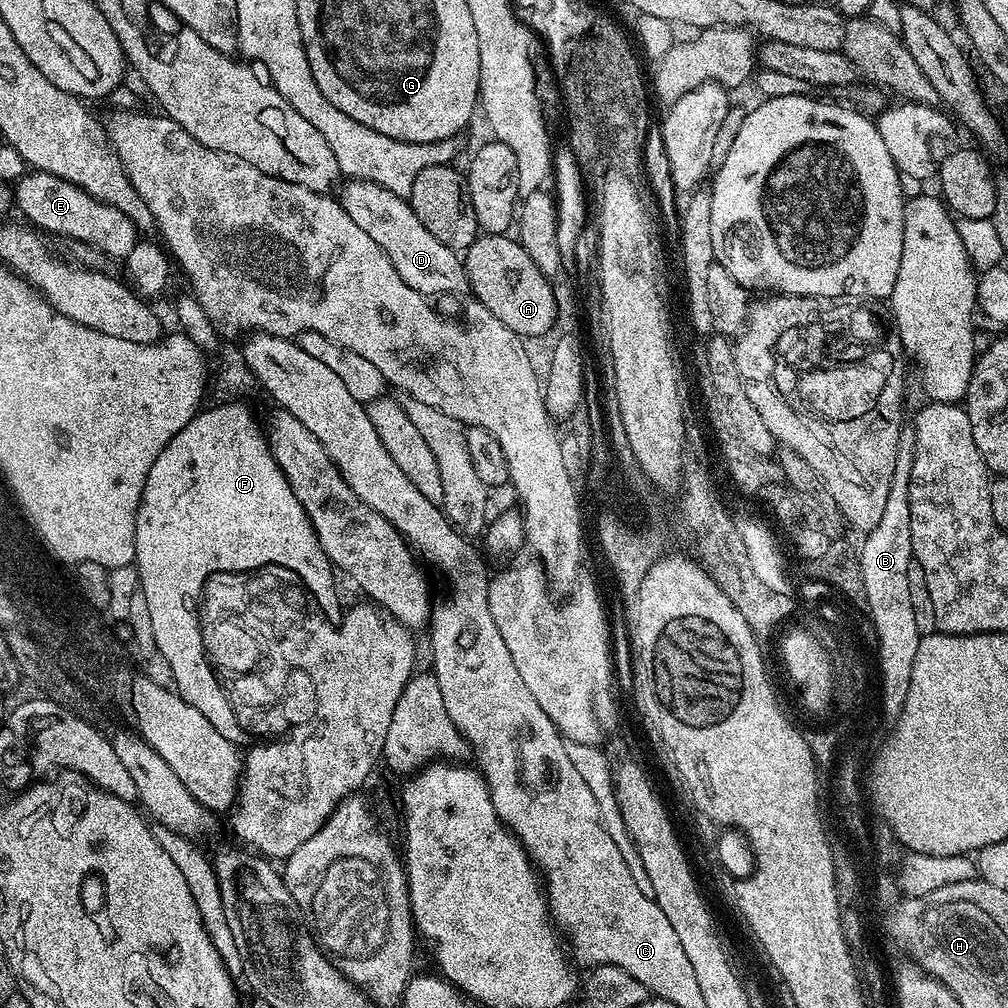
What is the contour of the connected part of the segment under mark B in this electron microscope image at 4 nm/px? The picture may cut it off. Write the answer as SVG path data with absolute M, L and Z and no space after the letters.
M901 429L899 436L898 453L895 454L894 476L891 479L889 497L886 498L885 509L882 510L881 521L874 530L868 532L864 537L864 544L859 547L861 554L861 570L863 582L866 585L867 613L876 630L878 647L876 654L881 656L882 662L876 666L878 673L878 684L884 687L884 702L886 702L886 712L890 716L899 717L902 706L905 705L907 691L910 690L911 671L914 670L914 657L918 654L918 642L920 641L920 631L915 625L914 610L911 609L910 586L907 581L909 573L909 562L913 557L913 540L910 534L910 502L909 502L909 482L910 472L913 470L914 446L916 445L916 433L913 429Z

